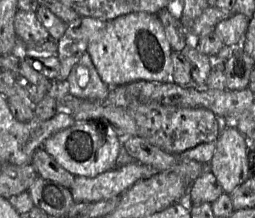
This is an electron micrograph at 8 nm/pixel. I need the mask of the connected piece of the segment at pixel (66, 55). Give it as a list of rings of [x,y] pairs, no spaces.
[[[80,17],[68,25],[57,41],[57,56],[61,63],[60,75],[53,81],[66,81],[72,68],[87,53],[91,37],[105,28],[107,21],[94,17]]]

